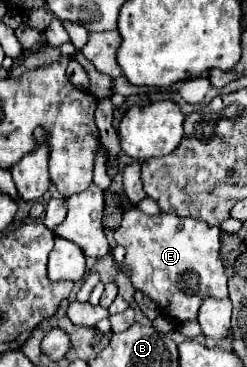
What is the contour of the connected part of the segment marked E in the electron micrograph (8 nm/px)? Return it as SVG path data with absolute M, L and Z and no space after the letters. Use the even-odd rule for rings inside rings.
M130 209L124 213L122 225L116 229L114 239L118 245L126 249L126 261L124 267L130 271L130 281L132 283L168 283L166 287L166 313L184 323L184 321L194 321L198 317L198 309L208 297L216 299L226 299L228 297L228 287L226 287L226 273L224 265L220 259L220 227L210 227L198 219L192 217L180 217L176 213L160 213L160 215L144 215L138 209ZM186 283L196 283L192 287L194 291L188 291Z

